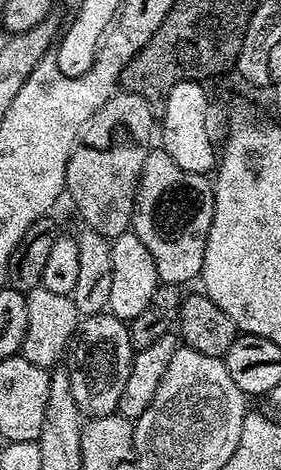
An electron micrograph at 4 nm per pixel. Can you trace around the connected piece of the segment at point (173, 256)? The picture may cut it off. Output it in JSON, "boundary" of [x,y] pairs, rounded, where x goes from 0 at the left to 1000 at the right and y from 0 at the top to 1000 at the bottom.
{"boundary":[[[527,321],[502,362],[495,400],[480,409],[480,445],[466,466],[466,485],[488,498],[488,506],[516,515],[530,540],[544,540],[544,557],[559,557],[559,583],[573,604],[665,609],[690,587],[698,594],[719,581],[730,523],[744,506],[744,481],[758,472],[762,445],[765,402],[737,374],[644,362],[644,353],[630,353],[630,345],[616,345],[616,336],[601,336],[601,328],[587,321]]]}

